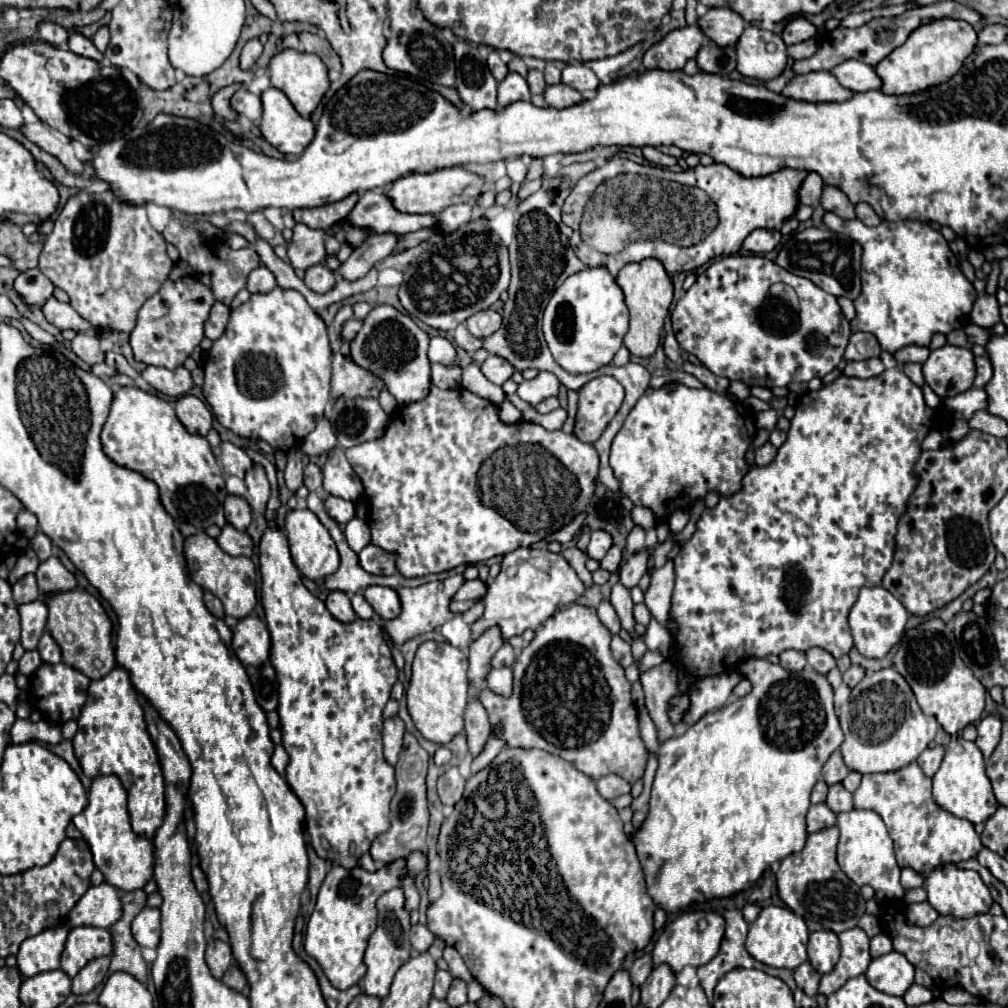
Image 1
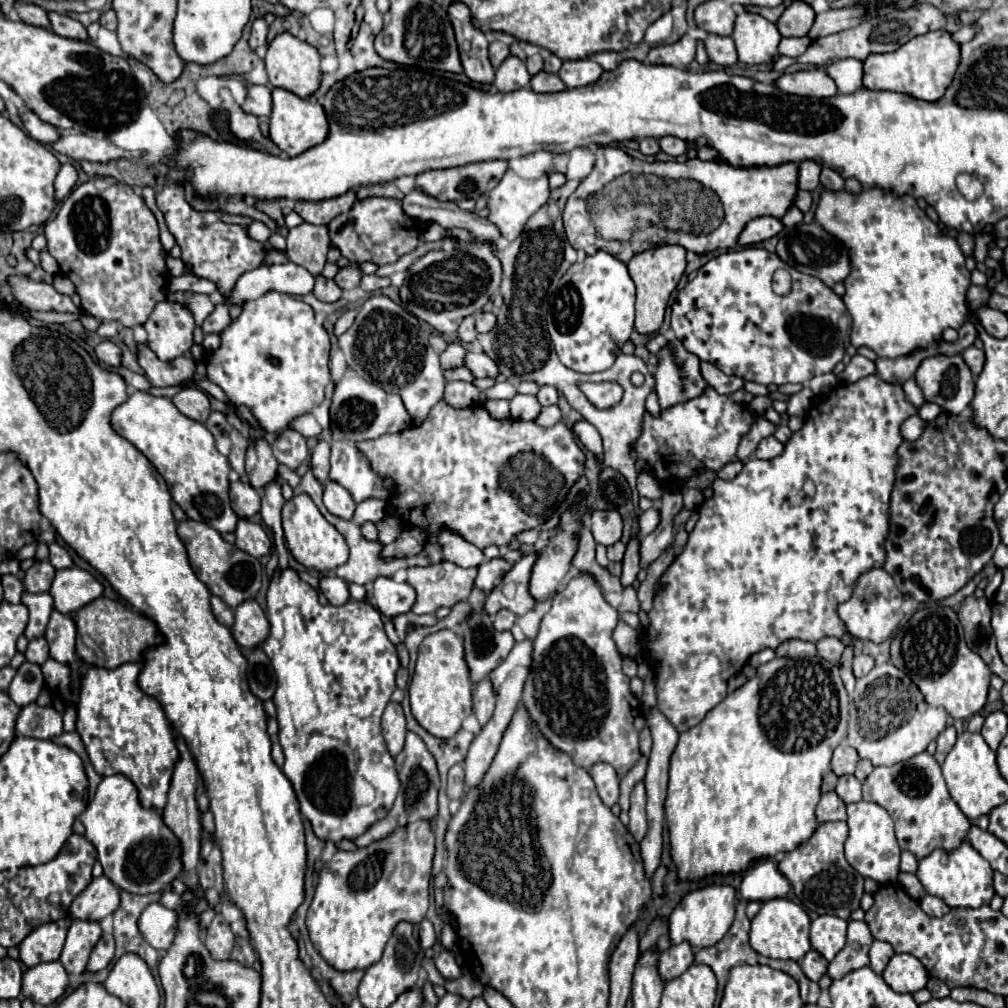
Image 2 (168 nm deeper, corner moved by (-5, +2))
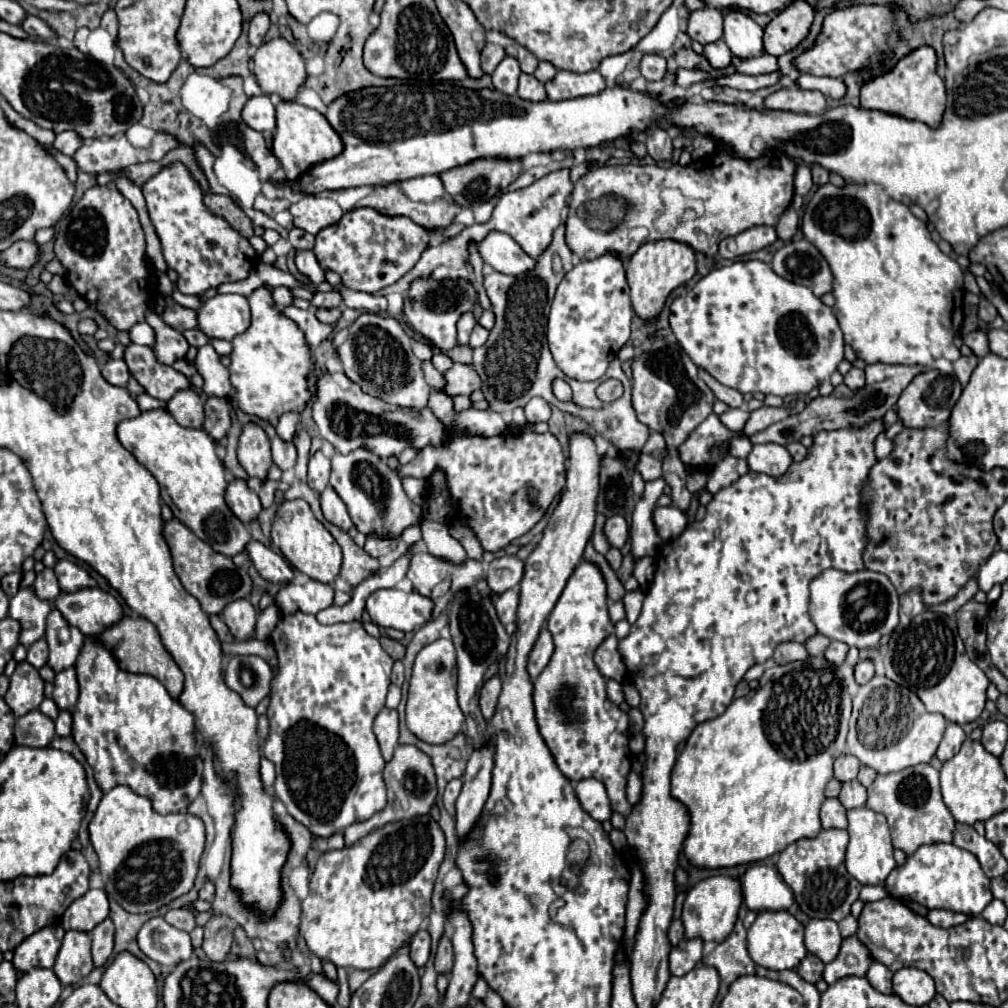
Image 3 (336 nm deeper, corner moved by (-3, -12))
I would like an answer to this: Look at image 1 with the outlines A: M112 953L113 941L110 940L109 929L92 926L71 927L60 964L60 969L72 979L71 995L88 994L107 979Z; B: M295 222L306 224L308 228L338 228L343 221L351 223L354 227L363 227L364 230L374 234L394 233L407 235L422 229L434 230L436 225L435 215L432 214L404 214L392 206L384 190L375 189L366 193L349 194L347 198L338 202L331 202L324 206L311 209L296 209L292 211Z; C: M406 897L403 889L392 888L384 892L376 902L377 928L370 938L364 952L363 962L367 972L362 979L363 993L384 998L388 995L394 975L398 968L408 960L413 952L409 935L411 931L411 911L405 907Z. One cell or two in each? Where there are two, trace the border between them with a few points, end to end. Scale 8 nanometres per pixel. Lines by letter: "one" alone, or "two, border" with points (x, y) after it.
A: two, border (109, 957), (104, 955), (93, 958), (71, 978)
B: two, border (361, 194), (344, 218), (345, 220)
C: one

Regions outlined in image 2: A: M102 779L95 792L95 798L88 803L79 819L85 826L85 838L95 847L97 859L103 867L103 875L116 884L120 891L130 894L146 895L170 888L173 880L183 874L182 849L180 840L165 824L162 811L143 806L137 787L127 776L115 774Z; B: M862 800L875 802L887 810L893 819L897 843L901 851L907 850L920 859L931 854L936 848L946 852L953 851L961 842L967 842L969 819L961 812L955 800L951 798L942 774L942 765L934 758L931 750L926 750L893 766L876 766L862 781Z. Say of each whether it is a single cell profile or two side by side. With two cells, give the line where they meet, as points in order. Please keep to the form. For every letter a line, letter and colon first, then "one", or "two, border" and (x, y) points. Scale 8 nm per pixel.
A: one
B: one

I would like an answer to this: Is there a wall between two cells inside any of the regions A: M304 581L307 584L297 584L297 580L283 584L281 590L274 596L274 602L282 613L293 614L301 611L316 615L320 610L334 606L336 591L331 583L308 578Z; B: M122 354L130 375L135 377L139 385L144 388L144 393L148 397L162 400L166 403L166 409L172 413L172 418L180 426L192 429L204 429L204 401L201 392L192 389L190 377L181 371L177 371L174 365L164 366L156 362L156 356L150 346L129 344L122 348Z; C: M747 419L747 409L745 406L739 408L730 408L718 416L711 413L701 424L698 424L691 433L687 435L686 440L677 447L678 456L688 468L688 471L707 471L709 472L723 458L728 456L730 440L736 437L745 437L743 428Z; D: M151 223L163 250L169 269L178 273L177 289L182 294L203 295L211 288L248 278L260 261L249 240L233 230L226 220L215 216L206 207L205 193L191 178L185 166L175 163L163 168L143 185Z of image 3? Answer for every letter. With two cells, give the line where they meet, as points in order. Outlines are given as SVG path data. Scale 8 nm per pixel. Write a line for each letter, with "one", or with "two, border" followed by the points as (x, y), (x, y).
A: one
B: two, border (191, 388), (179, 390), (166, 403)
C: two, border (719, 416), (719, 419), (730, 429), (741, 431)
D: one

